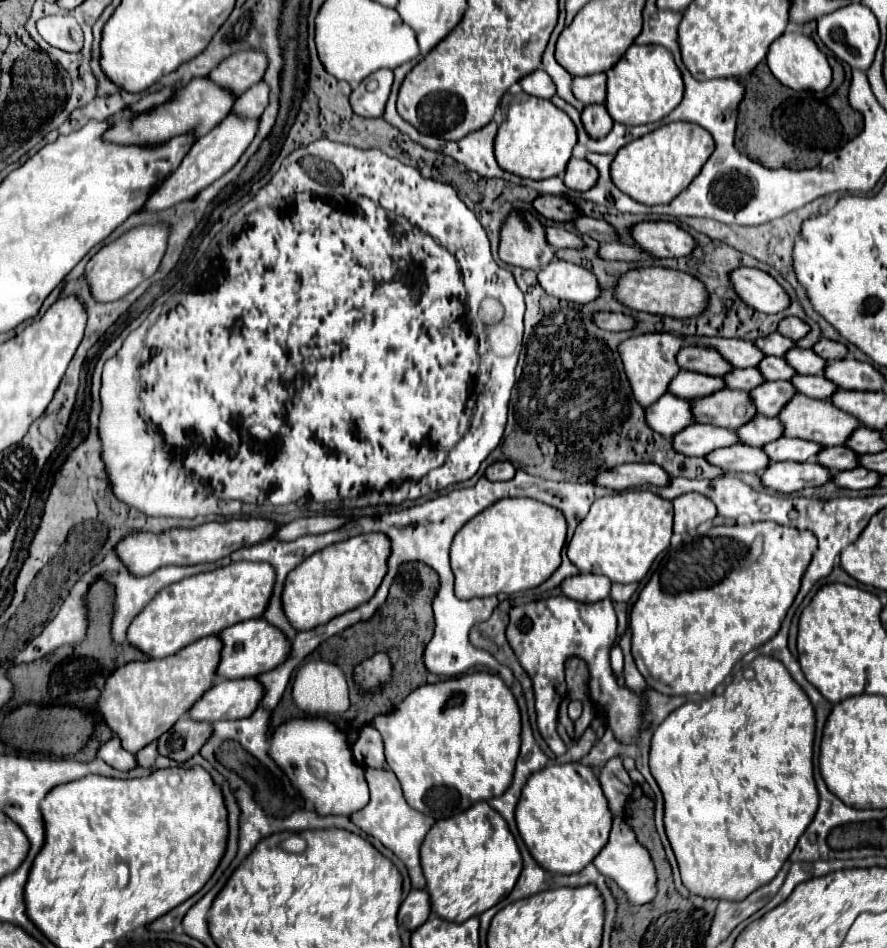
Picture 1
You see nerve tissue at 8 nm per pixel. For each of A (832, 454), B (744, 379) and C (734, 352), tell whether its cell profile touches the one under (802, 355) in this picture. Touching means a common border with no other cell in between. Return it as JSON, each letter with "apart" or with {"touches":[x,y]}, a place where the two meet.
{"A":"apart","B":"apart","C":"apart"}

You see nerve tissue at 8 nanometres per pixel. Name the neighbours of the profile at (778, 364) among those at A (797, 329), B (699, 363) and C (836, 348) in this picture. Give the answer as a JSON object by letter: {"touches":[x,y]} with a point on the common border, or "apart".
{"A":"apart","B":"apart","C":"apart"}

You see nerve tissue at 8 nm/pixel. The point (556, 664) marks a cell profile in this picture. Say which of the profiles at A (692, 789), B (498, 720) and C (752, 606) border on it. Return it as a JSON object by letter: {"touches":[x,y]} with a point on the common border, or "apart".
{"A":{"touches":[669,714]},"B":"apart","C":{"touches":[661,693]}}

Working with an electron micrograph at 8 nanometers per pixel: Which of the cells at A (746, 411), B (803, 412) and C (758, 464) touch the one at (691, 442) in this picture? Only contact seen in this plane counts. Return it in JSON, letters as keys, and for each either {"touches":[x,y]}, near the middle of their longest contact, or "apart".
{"A":{"touches":[717,425]},"B":"apart","C":{"touches":[722,448]}}

